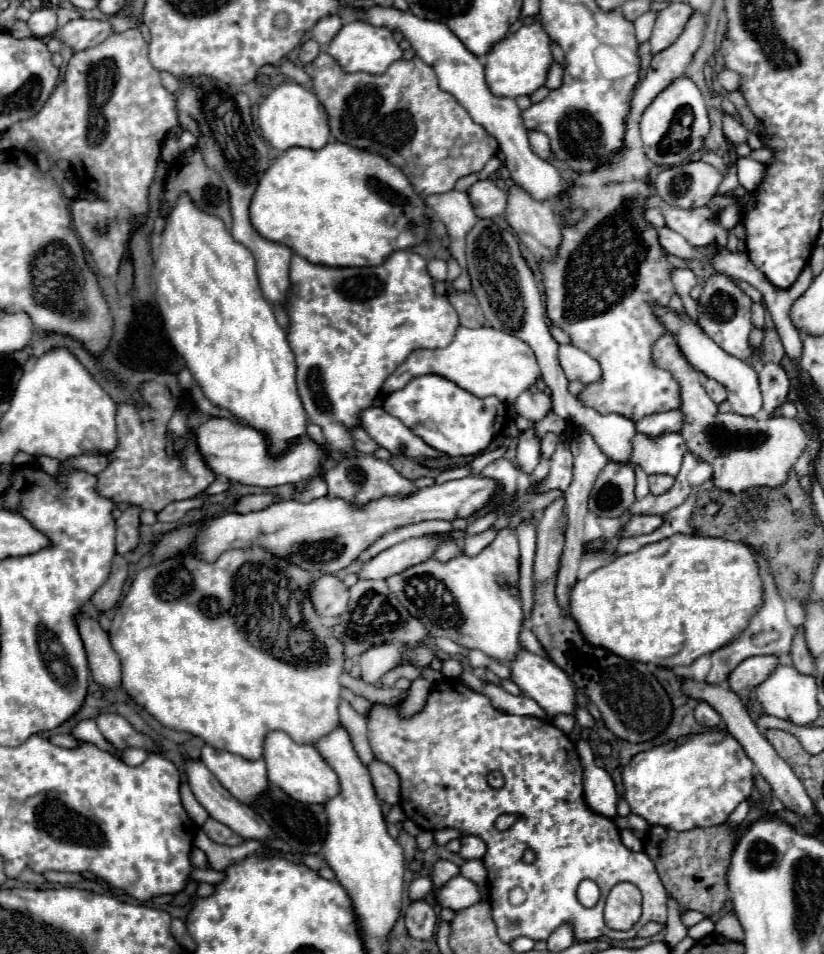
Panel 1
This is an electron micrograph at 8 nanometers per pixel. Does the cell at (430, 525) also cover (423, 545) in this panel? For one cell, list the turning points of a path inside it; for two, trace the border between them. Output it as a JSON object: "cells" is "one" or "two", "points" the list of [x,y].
{"cells":"two","points":[[364,563],[380,554],[380,552],[404,540],[429,533],[440,535]]}

